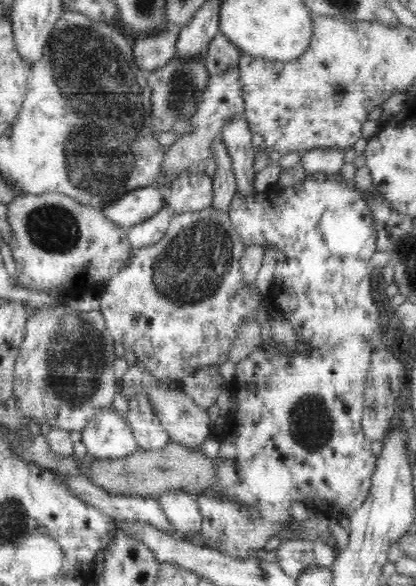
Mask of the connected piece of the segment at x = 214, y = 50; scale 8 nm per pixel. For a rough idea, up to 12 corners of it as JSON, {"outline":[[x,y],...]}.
{"outline":[[218,31],[205,53],[209,75],[236,67],[239,48]]}

